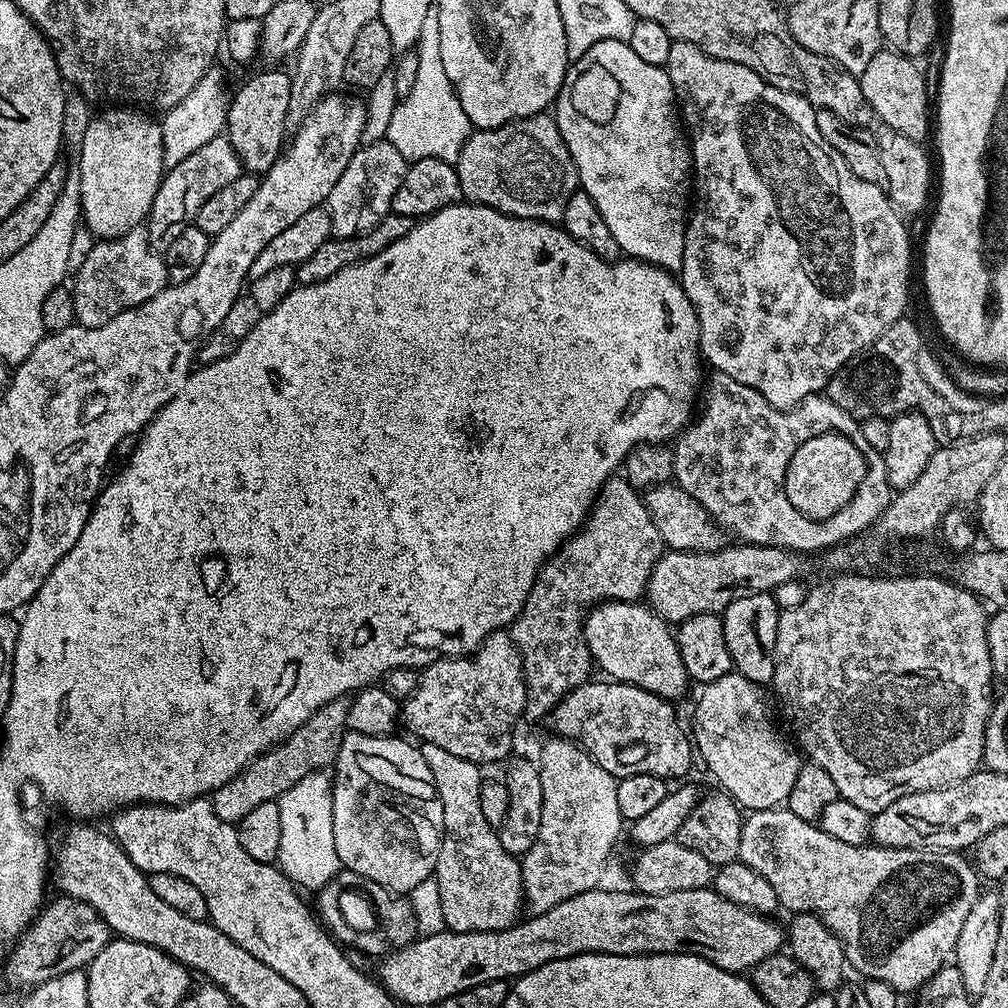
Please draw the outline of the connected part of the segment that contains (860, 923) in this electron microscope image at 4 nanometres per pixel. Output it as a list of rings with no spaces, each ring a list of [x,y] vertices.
[[[787,806],[748,812],[743,817],[743,821],[742,838],[740,839],[740,861],[746,866],[750,866],[750,870],[758,870],[758,874],[762,874],[762,878],[766,878],[766,882],[770,882],[770,886],[774,886],[774,894],[778,894],[781,909],[786,910],[786,908],[789,908],[789,913],[792,914],[809,912],[820,919],[842,942],[844,959],[851,971],[853,968],[854,971],[861,972],[861,977],[886,982],[891,988],[896,989],[897,993],[905,994],[904,992],[912,991],[912,993],[915,993],[927,984],[929,978],[938,969],[945,967],[949,963],[950,957],[956,951],[958,934],[962,934],[962,925],[965,924],[971,907],[974,906],[974,902],[980,897],[982,891],[981,877],[969,861],[967,864],[960,857],[963,855],[959,851],[929,850],[926,848],[882,848],[872,842],[850,846],[850,842],[838,842],[838,838],[830,838],[830,834],[822,831],[813,821],[798,818],[798,814],[794,814]]]

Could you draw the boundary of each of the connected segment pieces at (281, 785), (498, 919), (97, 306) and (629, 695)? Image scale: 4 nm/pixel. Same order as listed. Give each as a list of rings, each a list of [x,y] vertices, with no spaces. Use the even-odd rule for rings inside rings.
[[[339,696],[336,700],[326,702],[326,706],[306,718],[306,722],[302,722],[294,734],[290,734],[282,743],[275,744],[268,752],[263,752],[257,760],[250,761],[238,775],[230,778],[230,782],[211,793],[216,816],[228,824],[237,825],[242,818],[246,818],[246,814],[250,814],[250,810],[254,810],[254,806],[262,806],[262,802],[271,800],[279,801],[280,796],[298,786],[306,774],[335,765],[340,743],[346,735],[349,703],[348,696]]]
[[[421,743],[419,749],[422,758],[426,758],[426,766],[430,766],[432,783],[436,786],[444,815],[442,850],[438,854],[434,879],[438,882],[438,895],[442,898],[442,915],[446,918],[445,929],[449,932],[497,932],[512,927],[521,915],[520,908],[522,912],[526,904],[524,869],[517,857],[502,850],[499,831],[488,824],[486,818],[482,818],[478,783],[481,779],[481,765],[470,762],[466,758],[458,758],[458,754],[450,754],[442,750],[442,746]]]
[[[144,226],[132,228],[121,236],[97,239],[82,266],[75,269],[75,275],[76,281],[70,284],[70,291],[74,298],[76,323],[83,328],[110,322],[110,318],[154,298],[170,284],[164,257],[152,247]]]
[[[600,679],[570,690],[570,694],[553,706],[550,713],[552,728],[556,731],[553,733],[560,738],[578,741],[580,747],[589,752],[604,770],[617,778],[630,774],[658,774],[663,780],[672,782],[675,776],[686,775],[692,768],[694,744],[689,733],[688,736],[684,733],[685,725],[677,716],[675,707],[661,696],[650,694],[633,684]]]

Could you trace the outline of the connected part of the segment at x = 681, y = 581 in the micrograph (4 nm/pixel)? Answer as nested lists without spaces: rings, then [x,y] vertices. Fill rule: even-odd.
[[[736,542],[736,545],[719,548],[716,552],[674,552],[665,551],[660,561],[648,579],[646,593],[647,603],[653,612],[667,620],[669,625],[679,626],[686,618],[694,618],[694,614],[707,612],[723,613],[740,596],[749,596],[759,592],[771,593],[782,582],[790,582],[801,575],[804,564],[801,553],[792,552],[789,548],[775,548],[765,544],[745,544]]]

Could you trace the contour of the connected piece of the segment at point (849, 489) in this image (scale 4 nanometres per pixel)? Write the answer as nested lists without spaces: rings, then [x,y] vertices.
[[[827,432],[798,446],[797,453],[790,460],[784,485],[796,510],[810,518],[825,520],[853,497],[864,473],[865,458],[856,444],[840,433]]]

